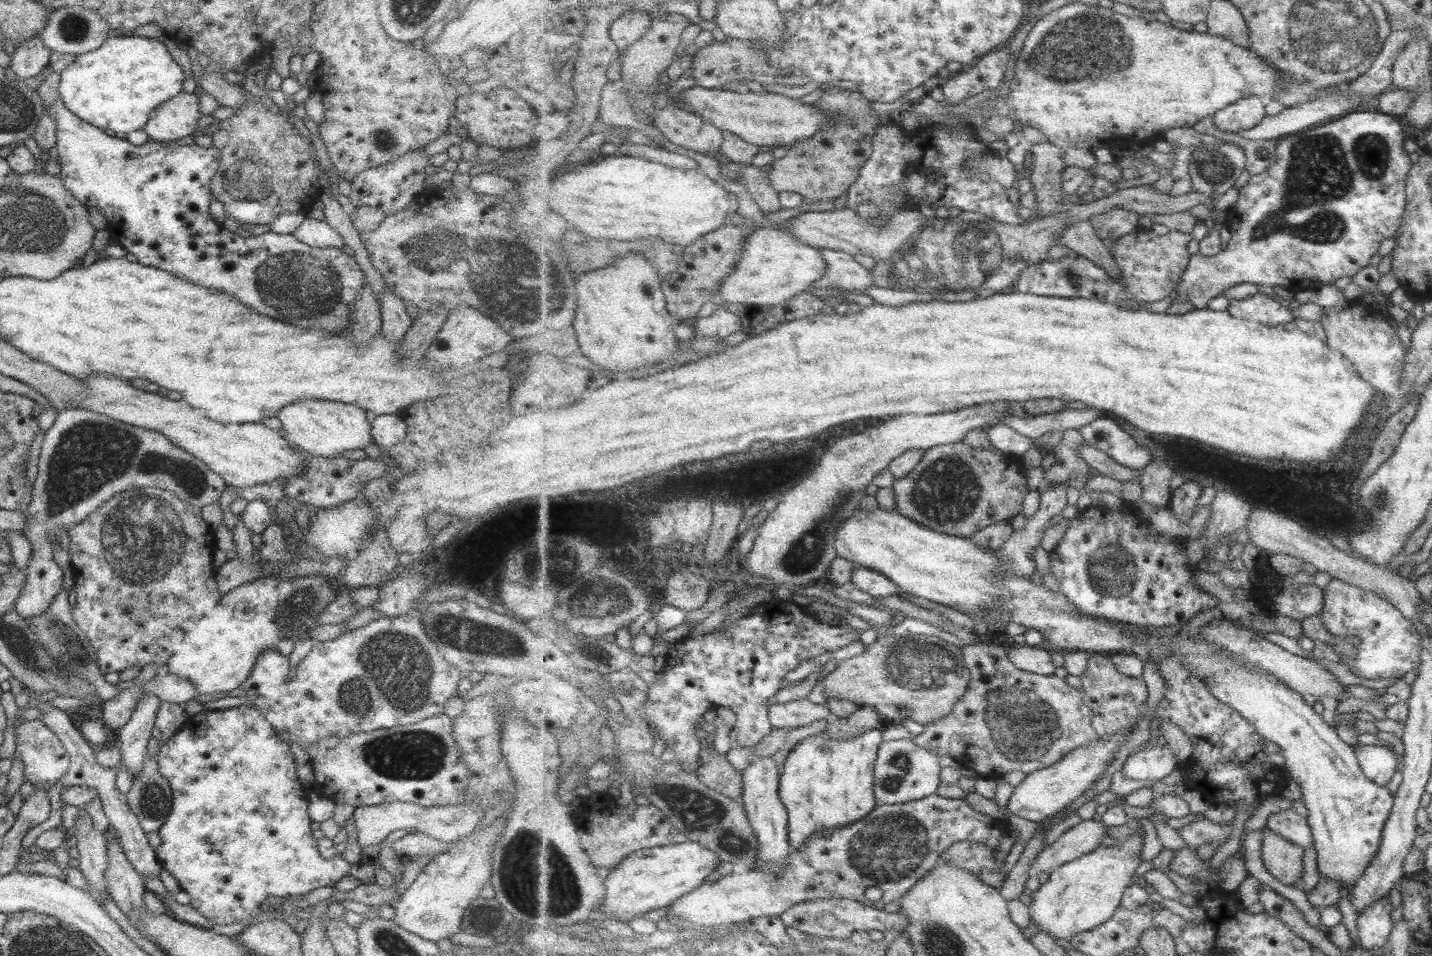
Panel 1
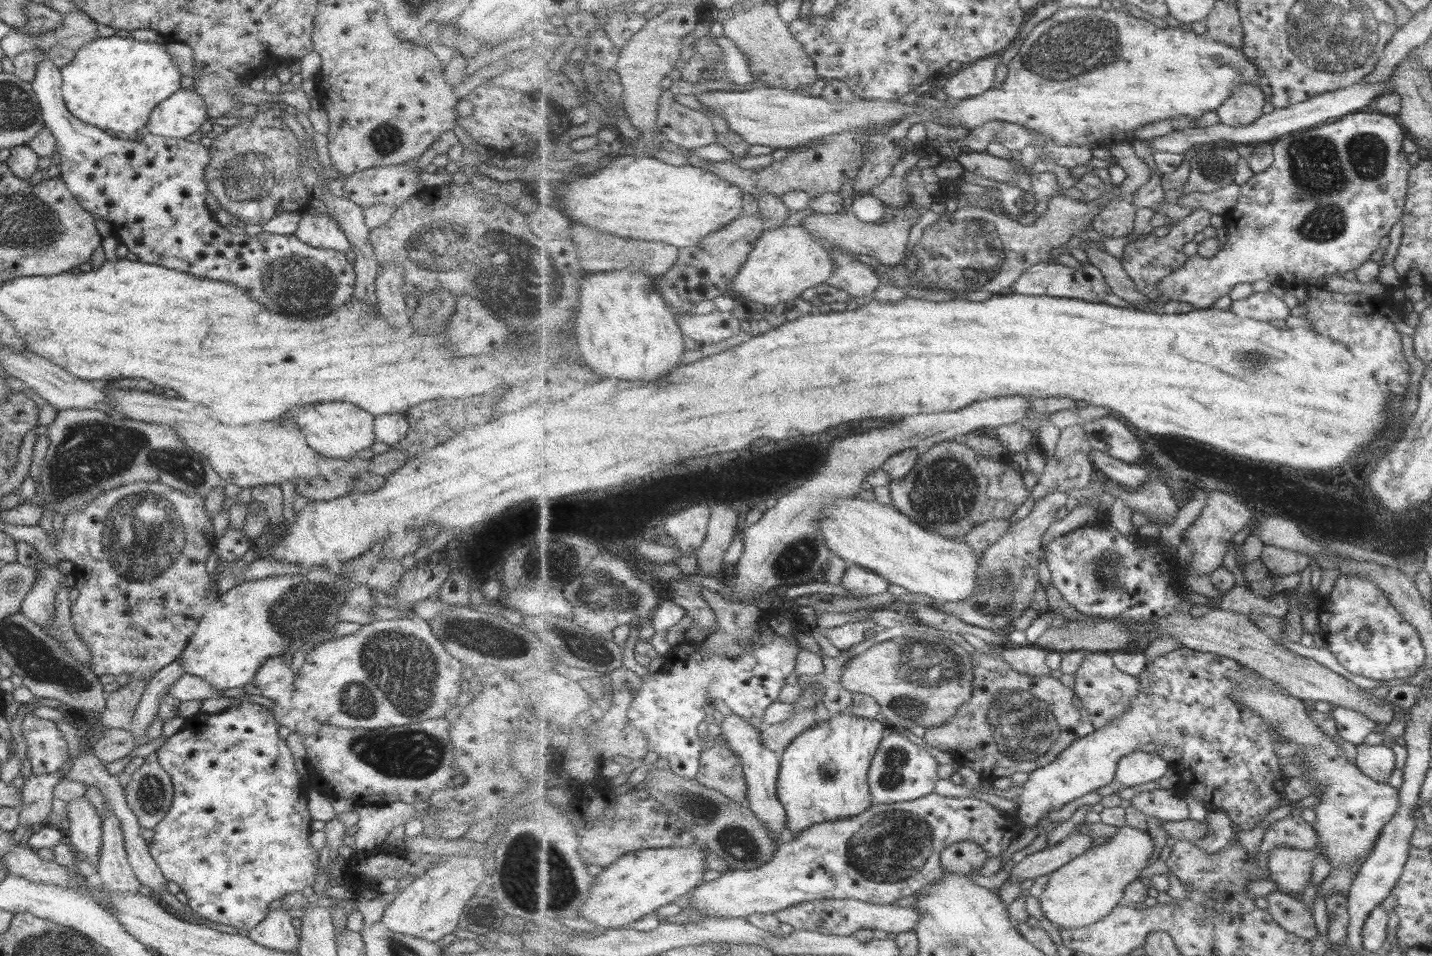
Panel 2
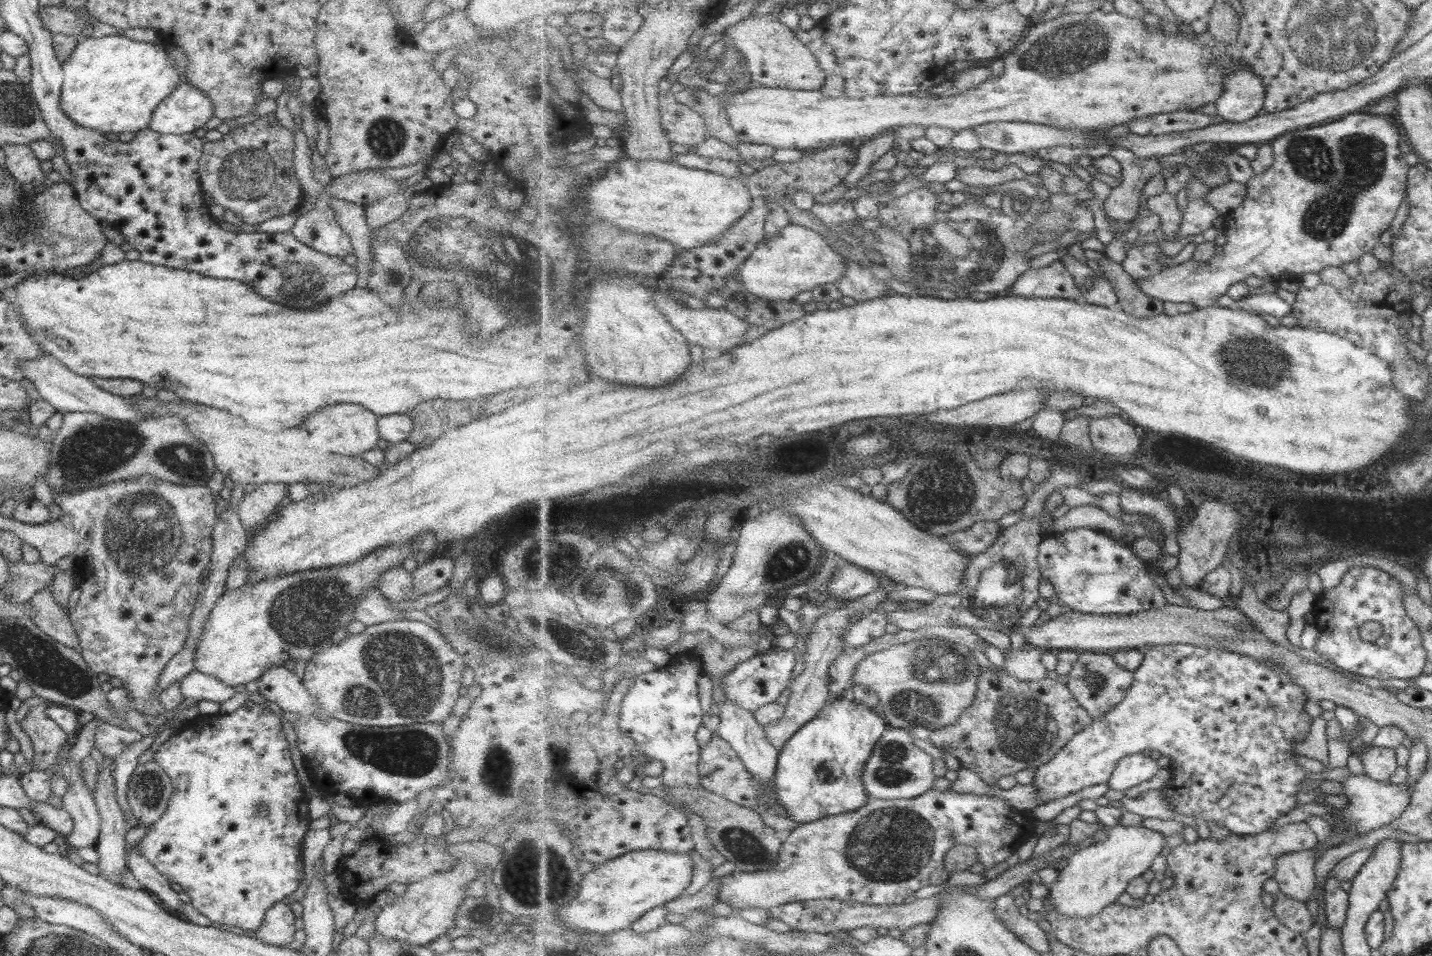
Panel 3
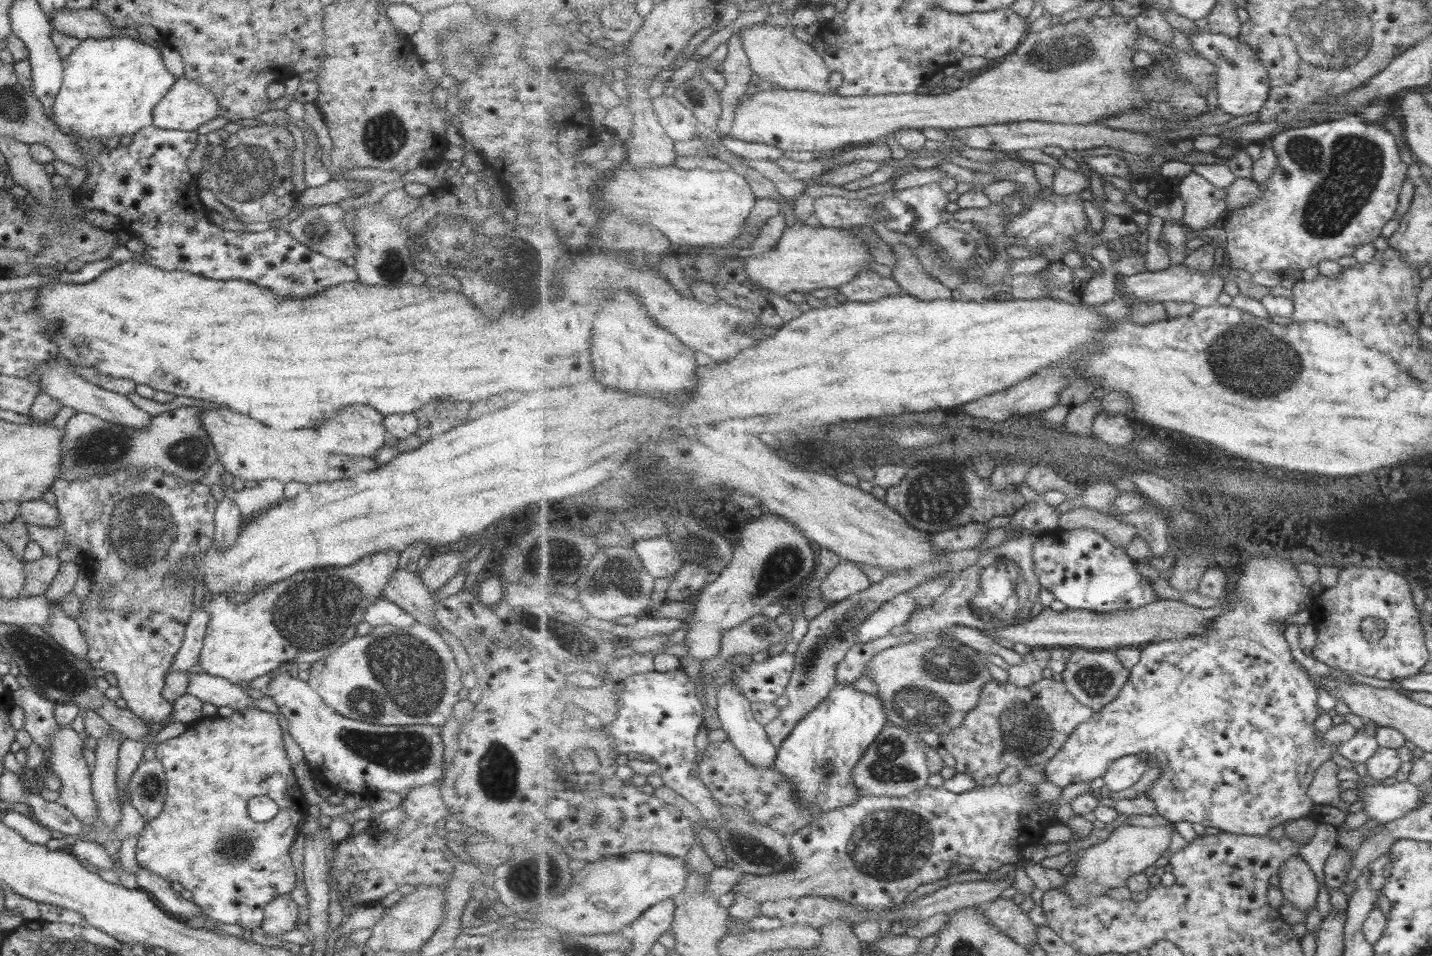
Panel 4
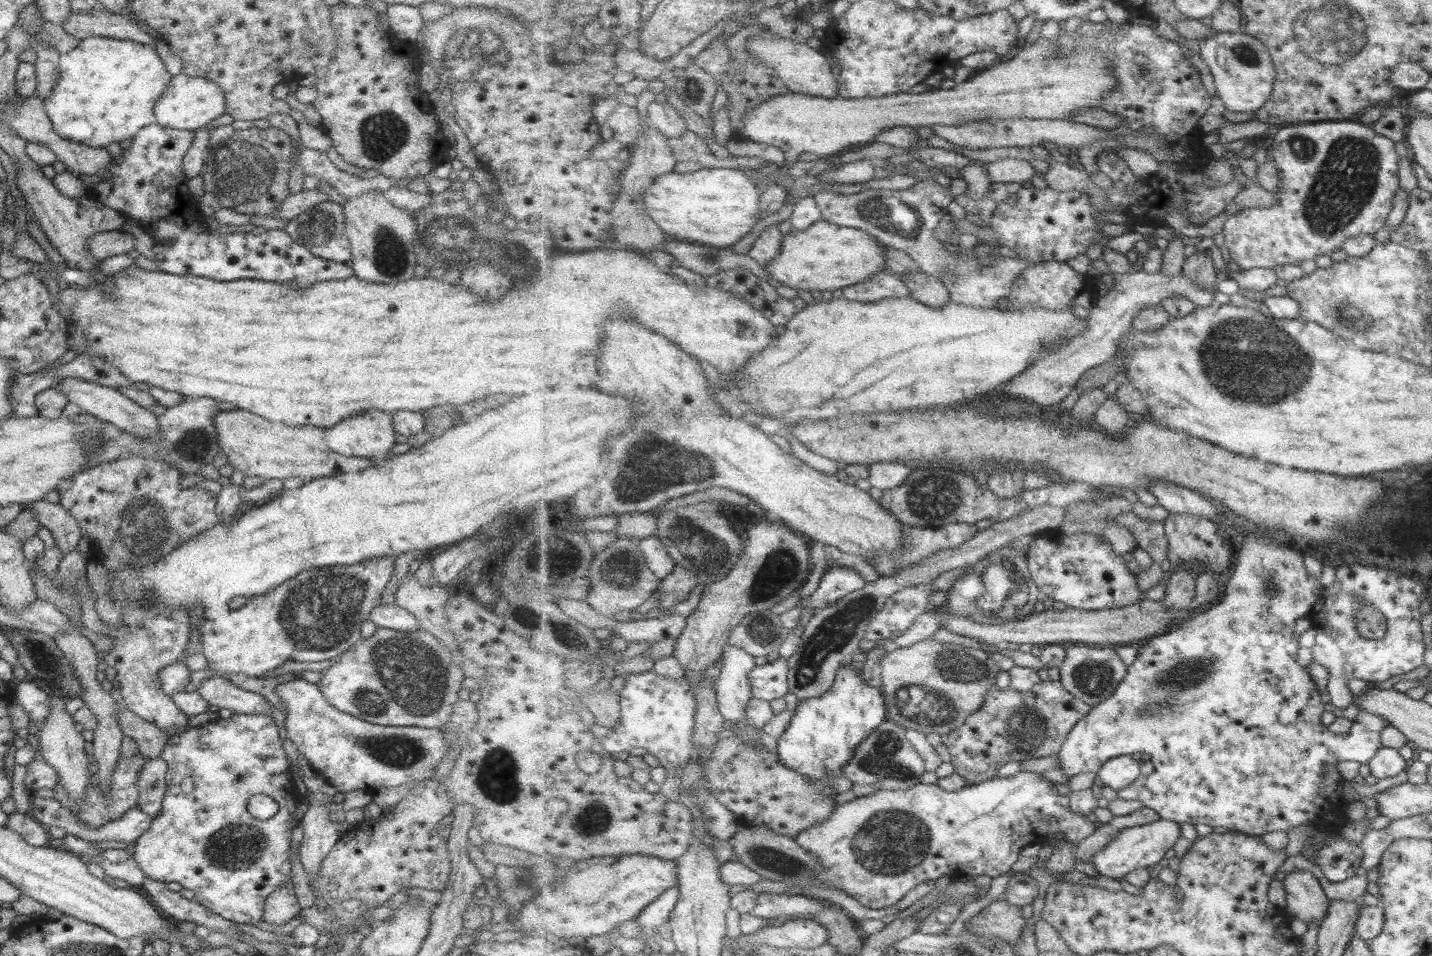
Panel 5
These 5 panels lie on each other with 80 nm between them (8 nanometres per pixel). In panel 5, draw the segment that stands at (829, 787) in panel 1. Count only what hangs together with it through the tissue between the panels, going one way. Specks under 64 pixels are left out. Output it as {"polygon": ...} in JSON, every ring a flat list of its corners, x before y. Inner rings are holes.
{"polygon":[[852,662,844,664,838,670,835,687,823,696,799,701,796,708,796,715,785,735,777,740,775,752,789,768,805,774,823,787,831,788,831,776,842,776,841,771,853,759,857,747,888,718,886,697,882,689,867,684,862,671,856,670]]}

